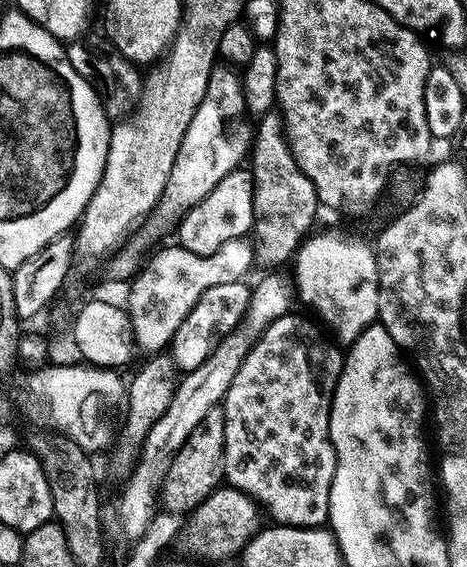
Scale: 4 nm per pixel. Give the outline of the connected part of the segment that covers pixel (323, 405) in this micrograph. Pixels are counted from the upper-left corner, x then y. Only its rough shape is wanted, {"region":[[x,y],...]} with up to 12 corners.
{"region":[[287,313],[221,408],[223,475],[328,524],[344,350]]}

